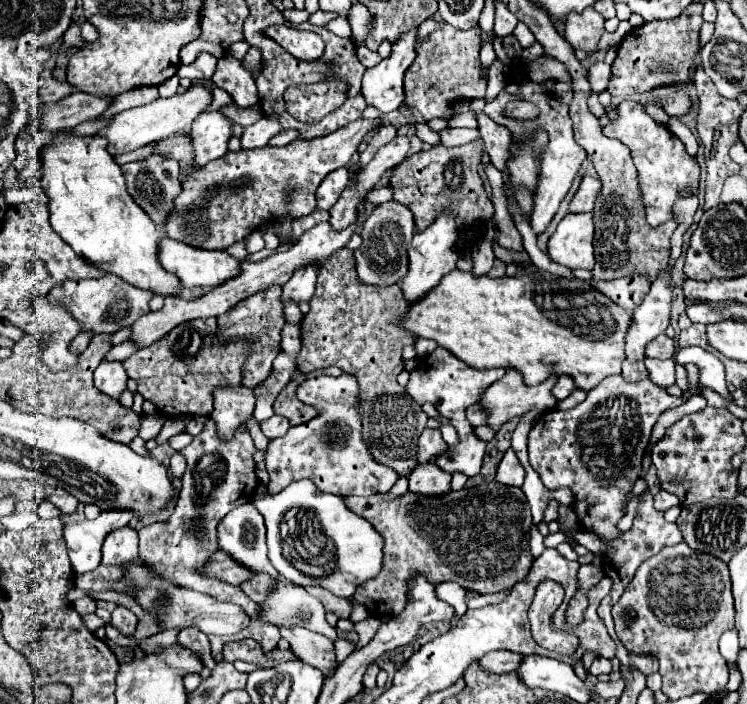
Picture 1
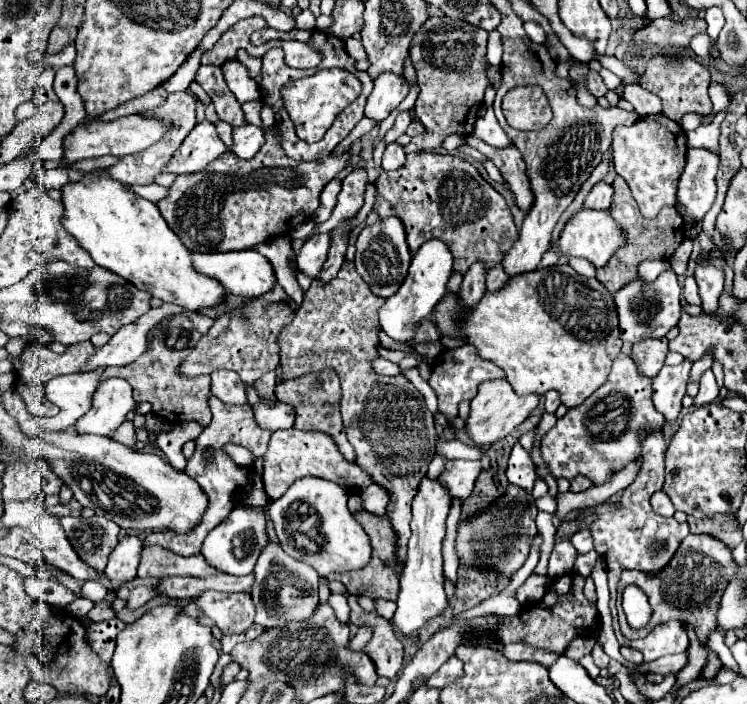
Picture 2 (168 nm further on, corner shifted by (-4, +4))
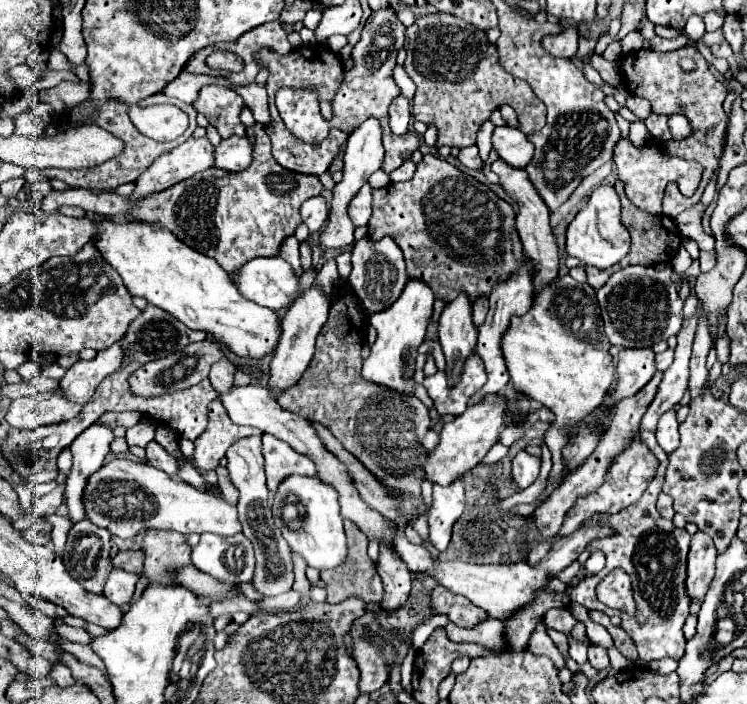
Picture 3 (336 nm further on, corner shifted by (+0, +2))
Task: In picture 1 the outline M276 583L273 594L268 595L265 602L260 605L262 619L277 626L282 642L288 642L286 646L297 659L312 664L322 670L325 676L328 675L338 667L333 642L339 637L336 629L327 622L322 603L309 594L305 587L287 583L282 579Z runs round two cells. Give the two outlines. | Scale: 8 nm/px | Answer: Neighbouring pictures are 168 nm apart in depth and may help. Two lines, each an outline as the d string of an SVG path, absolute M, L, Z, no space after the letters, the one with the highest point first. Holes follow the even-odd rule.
M285 580L276 581L273 594L268 595L260 605L261 617L272 625L302 626L307 630L326 636L335 642L337 631L325 618L322 603L308 593L305 587L287 583Z
M278 625L277 628L282 642L285 643L285 640L288 642L286 646L292 650L297 659L322 670L325 676L338 667L335 646L326 636L298 625Z

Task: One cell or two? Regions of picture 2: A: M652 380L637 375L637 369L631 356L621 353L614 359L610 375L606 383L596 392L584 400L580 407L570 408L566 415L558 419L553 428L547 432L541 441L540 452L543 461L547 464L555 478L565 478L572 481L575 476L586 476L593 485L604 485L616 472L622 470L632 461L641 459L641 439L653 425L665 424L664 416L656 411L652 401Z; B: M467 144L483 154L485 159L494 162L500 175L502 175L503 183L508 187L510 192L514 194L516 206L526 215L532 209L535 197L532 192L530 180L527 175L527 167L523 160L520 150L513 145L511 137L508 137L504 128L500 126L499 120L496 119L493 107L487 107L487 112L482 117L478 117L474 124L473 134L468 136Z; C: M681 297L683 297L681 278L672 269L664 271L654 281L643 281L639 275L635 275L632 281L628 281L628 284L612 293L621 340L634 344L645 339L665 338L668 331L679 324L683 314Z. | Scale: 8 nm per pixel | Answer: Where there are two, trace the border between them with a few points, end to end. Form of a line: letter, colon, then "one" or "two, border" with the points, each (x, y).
A: one
B: two, border (470, 136), (476, 136), (493, 147), (504, 148), (513, 145)
C: one

